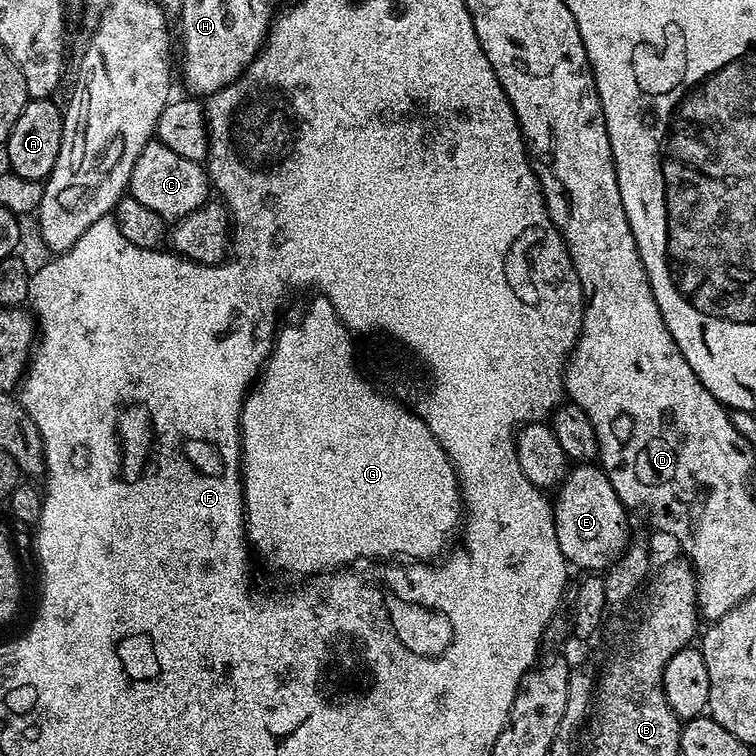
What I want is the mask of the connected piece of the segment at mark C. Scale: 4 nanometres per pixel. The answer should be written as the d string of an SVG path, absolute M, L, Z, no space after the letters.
M149 142L142 154L138 154L138 162L134 162L128 192L135 200L142 202L142 206L154 210L154 214L163 216L165 221L175 222L209 203L210 181L201 161L182 158L182 154L174 154L170 146Z

